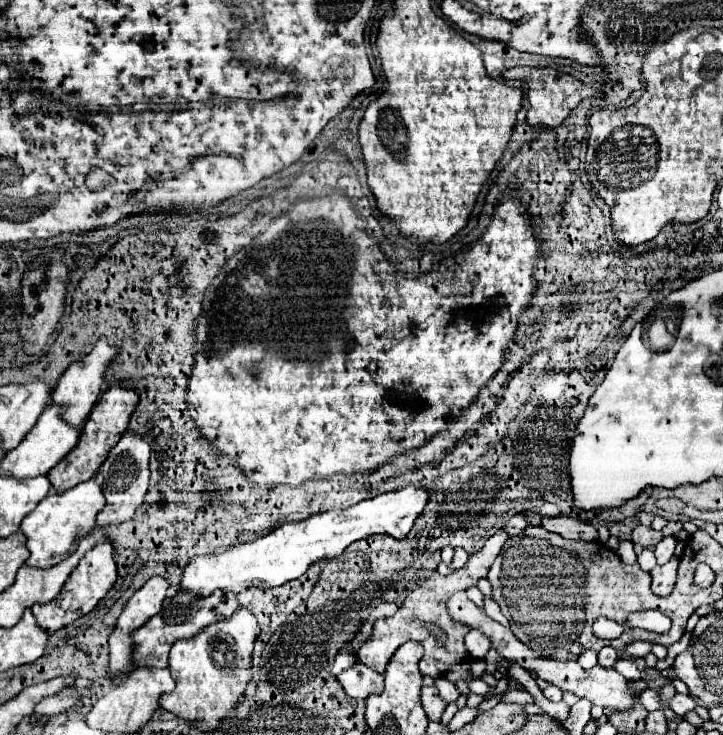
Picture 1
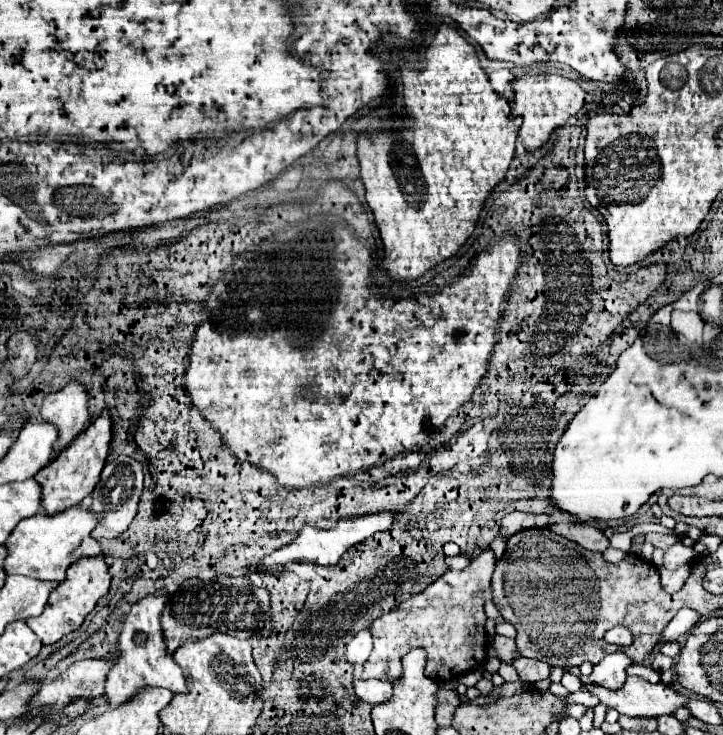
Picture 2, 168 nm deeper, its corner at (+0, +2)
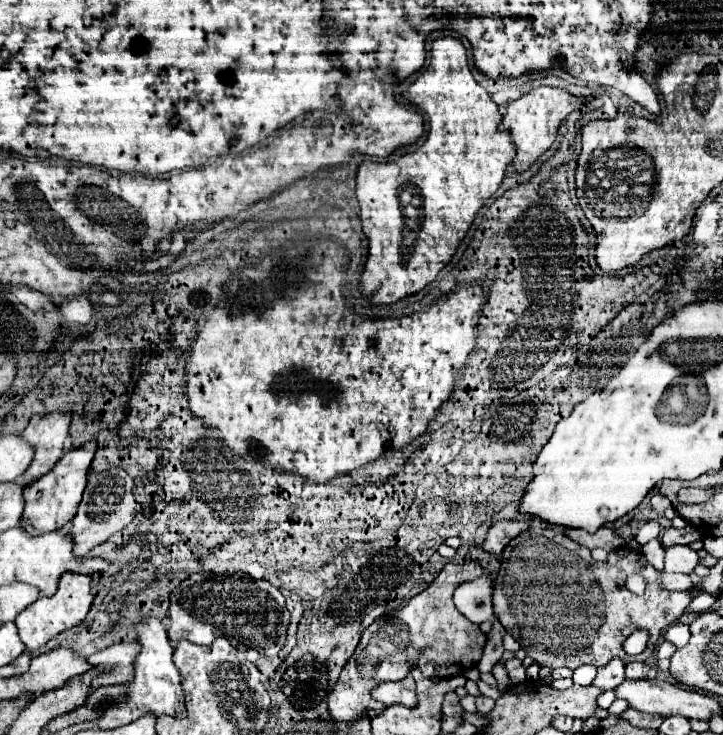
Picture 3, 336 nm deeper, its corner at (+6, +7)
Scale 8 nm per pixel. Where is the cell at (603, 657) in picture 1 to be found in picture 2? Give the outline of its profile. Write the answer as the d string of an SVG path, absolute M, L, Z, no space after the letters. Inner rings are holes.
M620 651L608 653L604 657L604 661L594 665L592 675L588 679L582 679L582 681L584 683L596 683L596 685L602 685L602 687L608 687L608 689L620 689L626 681L626 667L630 663L632 661Z

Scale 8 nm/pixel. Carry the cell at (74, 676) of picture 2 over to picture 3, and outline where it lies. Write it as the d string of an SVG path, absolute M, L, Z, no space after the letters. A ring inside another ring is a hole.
M130 642L130 644L112 644L112 646L92 654L88 658L90 664L104 668L102 676L94 678L92 688L130 682L134 678L134 662L136 662L138 652L140 652L140 644Z

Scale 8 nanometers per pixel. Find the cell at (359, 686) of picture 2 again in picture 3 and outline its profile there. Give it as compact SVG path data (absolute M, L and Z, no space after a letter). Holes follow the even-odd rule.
M408 674L402 682L386 682L386 684L380 684L378 688L374 688L372 696L378 700L378 702L384 702L388 706L392 704L402 704L406 708L414 708L418 704L418 698L416 698L416 686L414 686L414 678L412 674Z

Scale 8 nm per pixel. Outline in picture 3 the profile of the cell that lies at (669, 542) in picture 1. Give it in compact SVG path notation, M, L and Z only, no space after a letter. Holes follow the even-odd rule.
M674 546L666 550L666 572L692 574L700 558L690 546Z

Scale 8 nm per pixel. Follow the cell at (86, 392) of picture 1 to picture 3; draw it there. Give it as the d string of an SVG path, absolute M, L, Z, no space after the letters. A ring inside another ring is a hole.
M54 412L52 416L34 416L30 420L26 430L22 432L22 438L34 448L34 460L16 480L18 486L30 486L56 466L56 462L64 456L68 428L70 414Z

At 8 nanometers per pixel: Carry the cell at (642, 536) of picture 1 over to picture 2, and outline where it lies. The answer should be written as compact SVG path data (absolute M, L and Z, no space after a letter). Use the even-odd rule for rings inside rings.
M648 533L646 535L646 543L652 543L654 547L658 547L658 549L668 549L670 545L674 545L676 541L678 541L680 537L678 535L674 535L674 533L670 533L670 535L662 535L662 533Z

